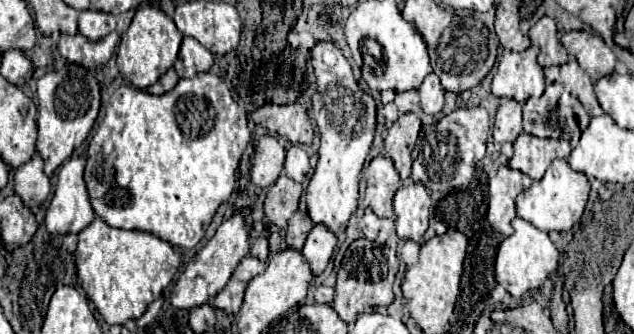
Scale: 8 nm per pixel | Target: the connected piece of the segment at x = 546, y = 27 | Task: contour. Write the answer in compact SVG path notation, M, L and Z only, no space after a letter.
M541 17L531 29L529 39L533 45L539 45L539 65L551 67L551 65L563 65L567 63L567 51L561 45L557 37L557 27L551 17Z

